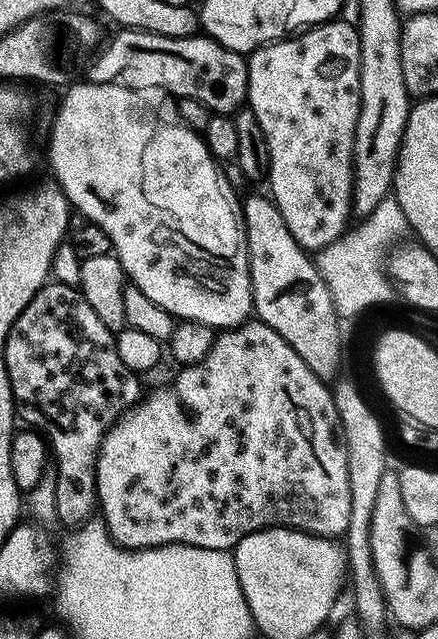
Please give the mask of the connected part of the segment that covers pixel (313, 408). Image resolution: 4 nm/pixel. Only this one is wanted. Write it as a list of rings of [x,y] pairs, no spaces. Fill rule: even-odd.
[[[249,319],[247,324],[235,327],[235,329],[225,329],[212,343],[212,350],[208,353],[204,363],[196,363],[192,366],[181,367],[176,378],[174,388],[168,390],[156,390],[152,395],[145,397],[135,408],[127,411],[109,429],[104,435],[104,440],[100,444],[98,457],[96,459],[96,496],[98,499],[99,509],[104,509],[102,520],[108,527],[108,533],[115,539],[117,546],[123,546],[130,550],[146,550],[149,546],[201,546],[202,548],[210,548],[211,550],[227,550],[231,551],[237,542],[241,542],[247,534],[254,530],[263,530],[269,526],[281,525],[289,528],[311,528],[315,533],[321,536],[340,536],[348,529],[348,521],[350,520],[350,512],[352,511],[352,493],[350,492],[350,480],[348,479],[348,452],[344,448],[343,441],[338,437],[338,419],[336,416],[336,403],[333,395],[328,390],[325,383],[320,377],[313,373],[312,369],[302,361],[294,352],[288,341],[284,339],[274,328],[264,325],[257,319]]]

